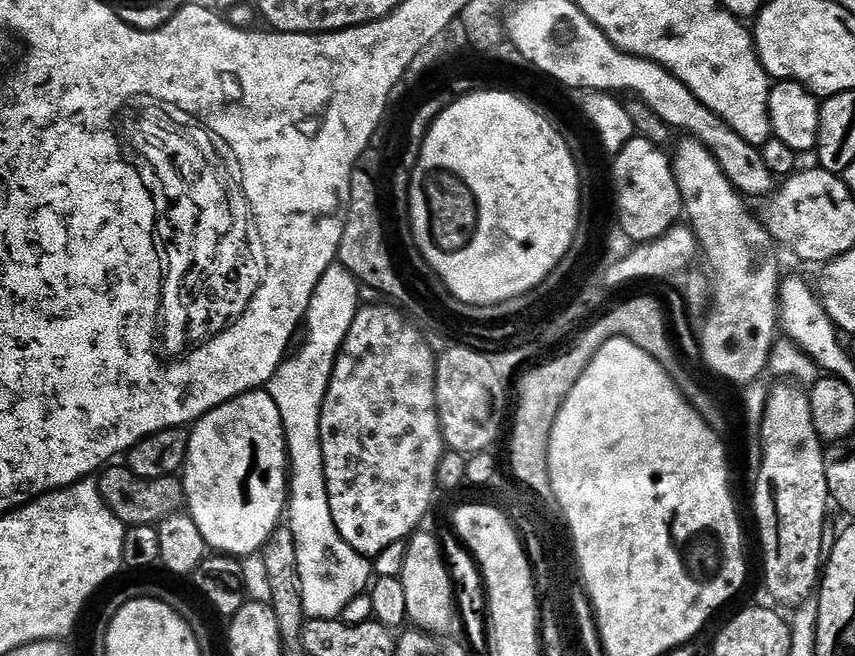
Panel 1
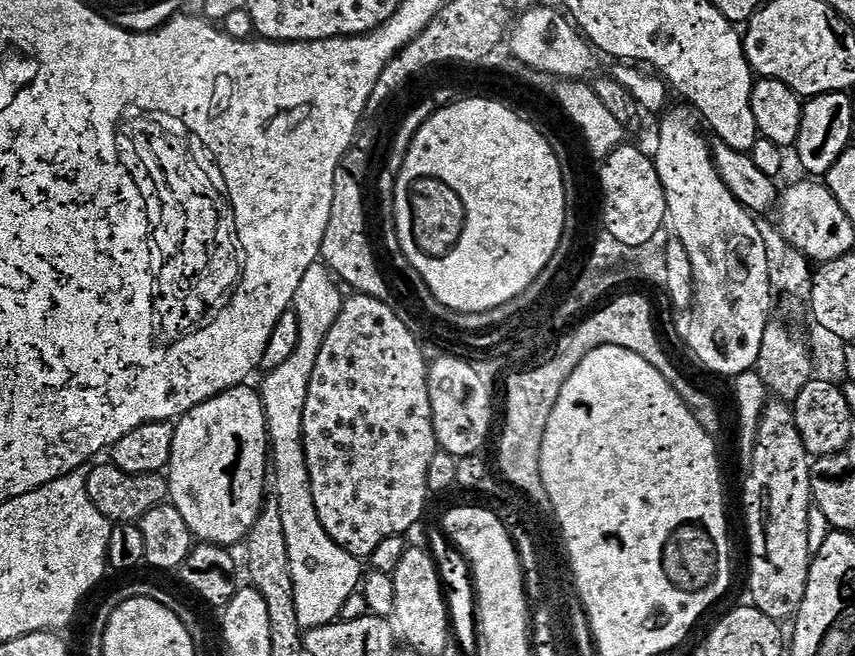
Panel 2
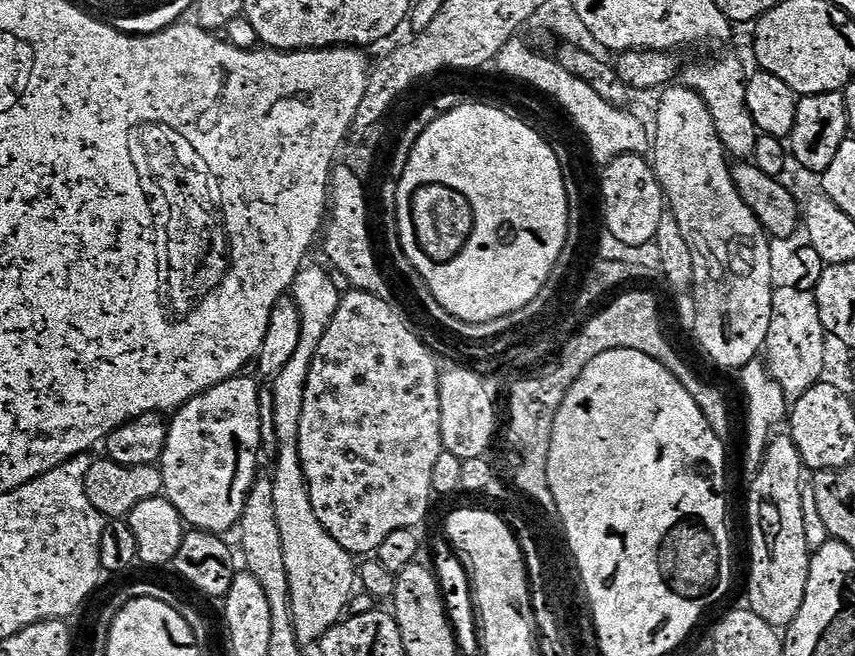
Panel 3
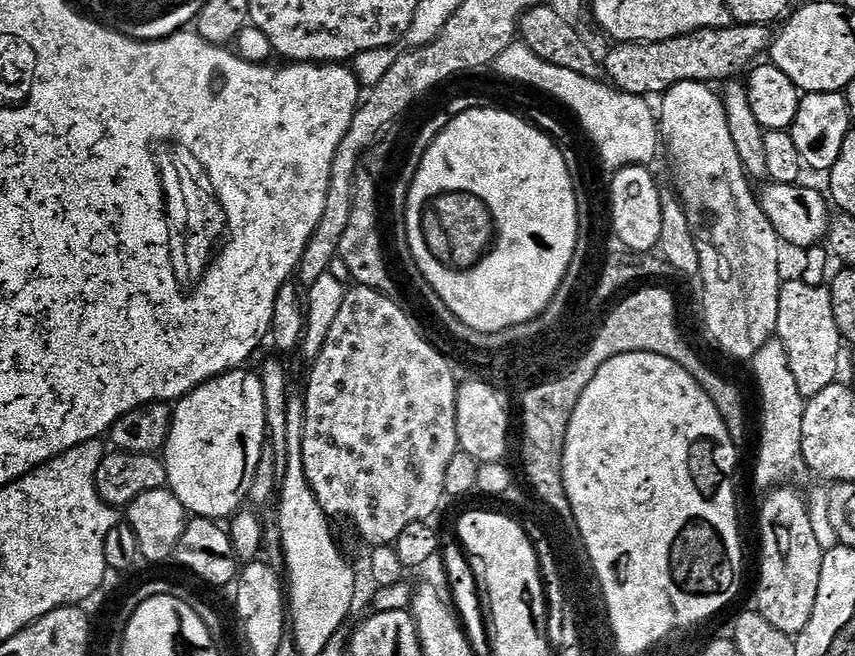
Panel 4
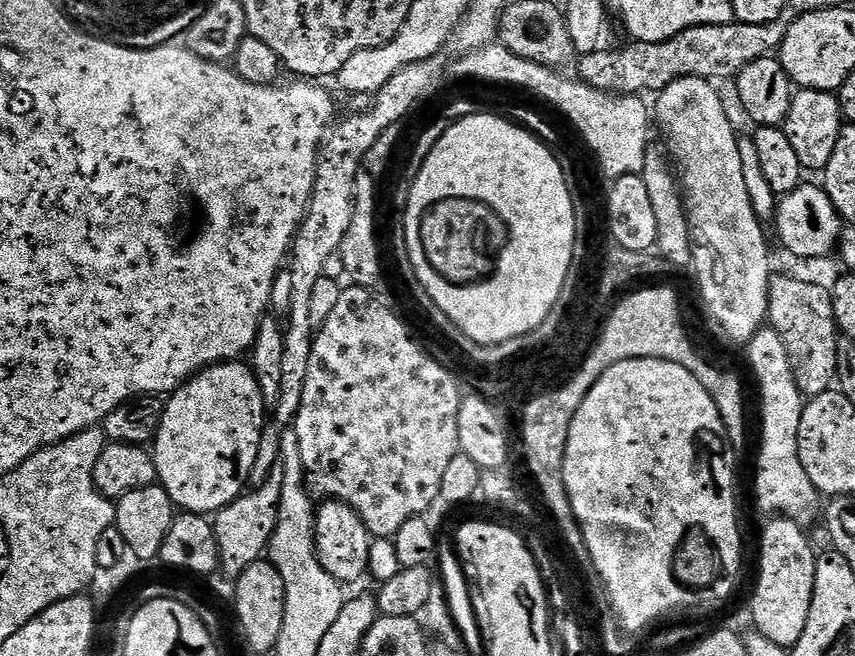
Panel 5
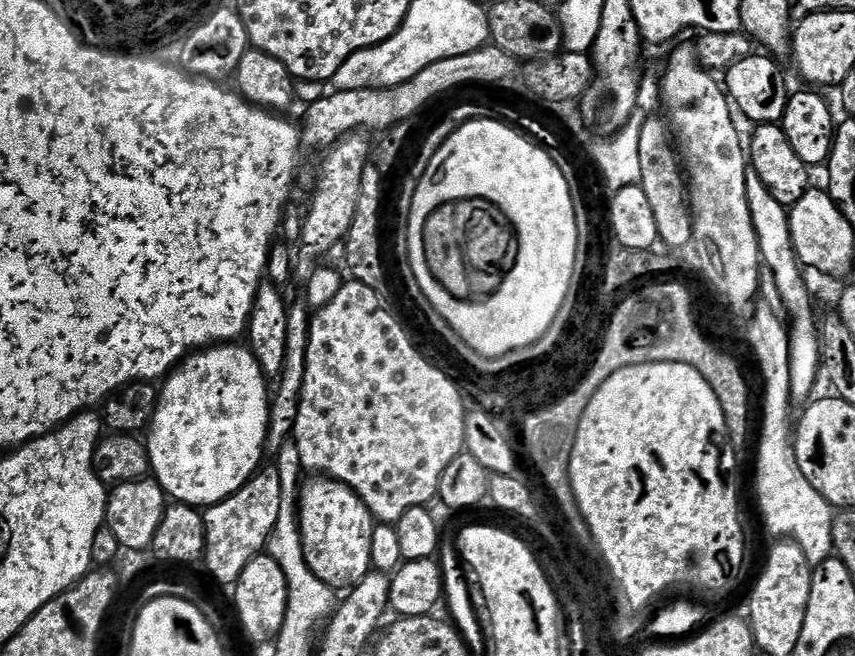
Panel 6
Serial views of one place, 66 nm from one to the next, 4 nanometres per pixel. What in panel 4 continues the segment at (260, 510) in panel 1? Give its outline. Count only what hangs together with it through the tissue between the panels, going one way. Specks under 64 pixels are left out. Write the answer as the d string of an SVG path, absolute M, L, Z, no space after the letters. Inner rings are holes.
M237 370L199 384L175 405L168 441L162 459L168 475L167 487L182 502L185 513L202 520L227 521L241 511L240 491L245 491L250 474L255 473L269 435L263 384L255 371Z

